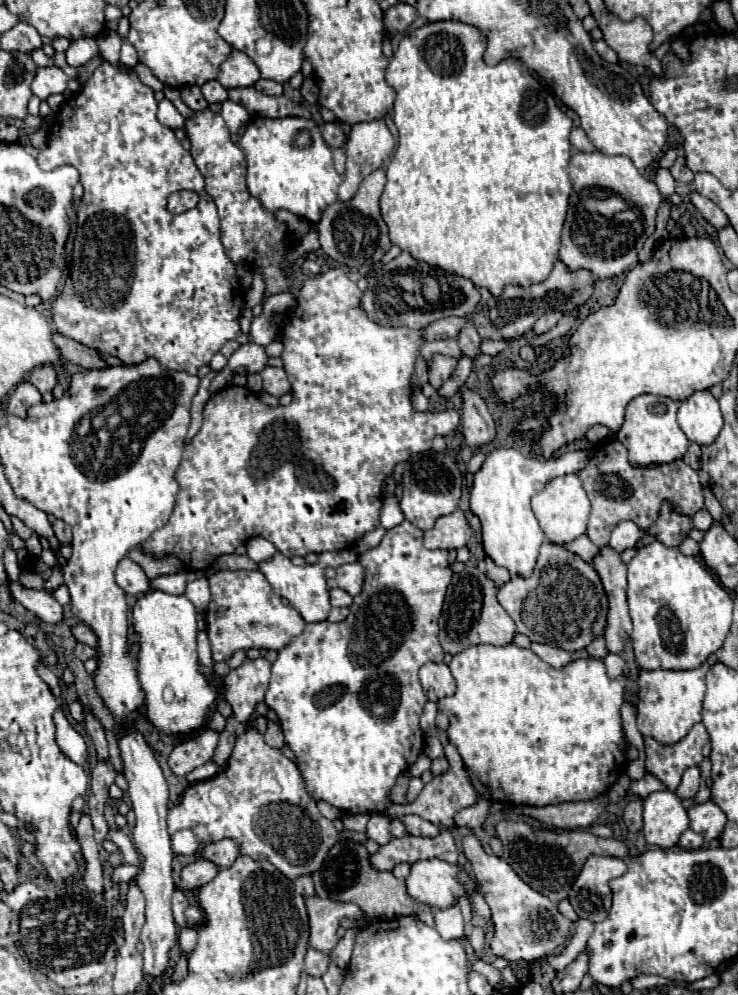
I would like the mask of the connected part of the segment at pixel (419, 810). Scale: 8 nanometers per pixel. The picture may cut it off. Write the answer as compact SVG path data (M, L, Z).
M450 759L450 769L438 777L434 777L430 783L424 785L424 789L420 791L420 795L416 797L414 803L402 807L402 815L420 815L422 819L428 819L436 825L444 825L444 827L454 827L454 815L464 809L464 807L470 807L476 803L478 799L478 793L474 791L470 779L466 781L466 769L462 765L462 761L458 759Z

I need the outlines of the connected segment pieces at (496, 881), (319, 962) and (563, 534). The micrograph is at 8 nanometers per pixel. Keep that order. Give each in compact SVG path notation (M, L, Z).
M468 835L464 839L464 853L472 865L476 881L482 887L486 903L492 909L492 921L494 921L494 937L490 943L492 953L508 961L526 961L526 963L548 955L558 955L566 947L572 929L572 921L558 911L558 905L550 901L546 895L526 885L516 875L516 871L506 863L506 859L496 855L490 857L474 835Z
M308 947L308 953L306 953L306 973L312 975L312 977L322 977L326 973L326 969L328 969L328 955Z
M562 475L562 477L554 477L544 487L542 493L532 497L532 511L540 523L546 539L554 545L566 545L586 533L590 501L588 501L588 495L584 493L584 487L580 485L578 475Z

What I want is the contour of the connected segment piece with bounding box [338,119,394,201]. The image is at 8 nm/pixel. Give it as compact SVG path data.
M384 119L352 125L346 141L346 175L338 187L338 199L350 201L362 179L382 167L382 161L394 151L394 137Z

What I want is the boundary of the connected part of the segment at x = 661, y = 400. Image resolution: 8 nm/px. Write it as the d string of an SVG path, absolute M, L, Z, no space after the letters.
M638 395L628 403L626 421L618 429L616 439L628 449L628 461L632 465L670 463L674 459L680 459L688 451L690 441L676 423L676 411L678 411L676 401L658 395Z

